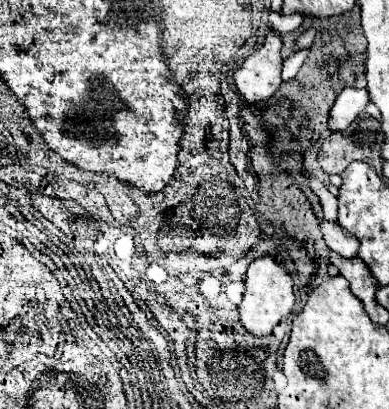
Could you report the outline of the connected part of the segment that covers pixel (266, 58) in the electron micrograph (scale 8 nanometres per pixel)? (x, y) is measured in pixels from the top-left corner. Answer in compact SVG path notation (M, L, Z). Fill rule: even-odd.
M274 30L234 72L234 86L248 104L266 102L278 92L282 78L282 36Z

